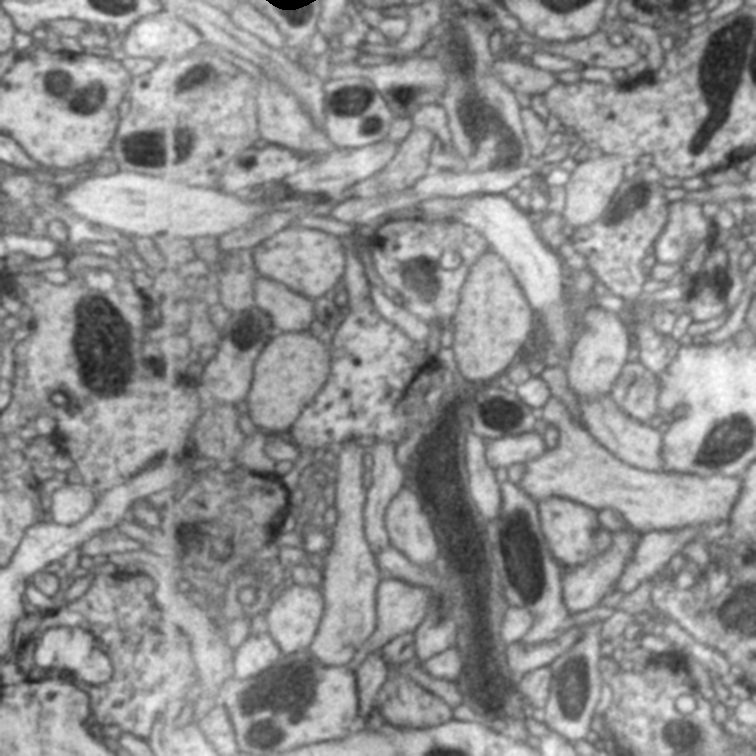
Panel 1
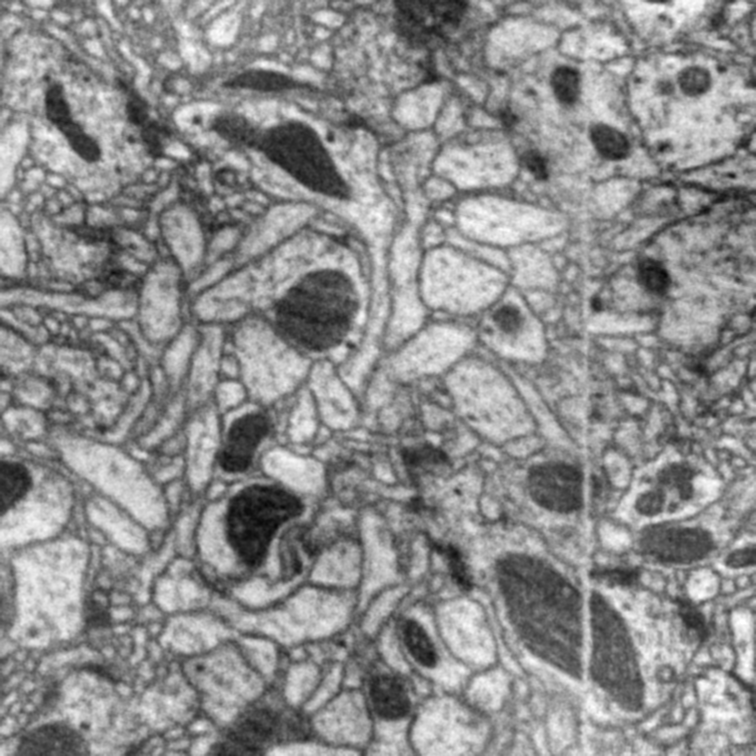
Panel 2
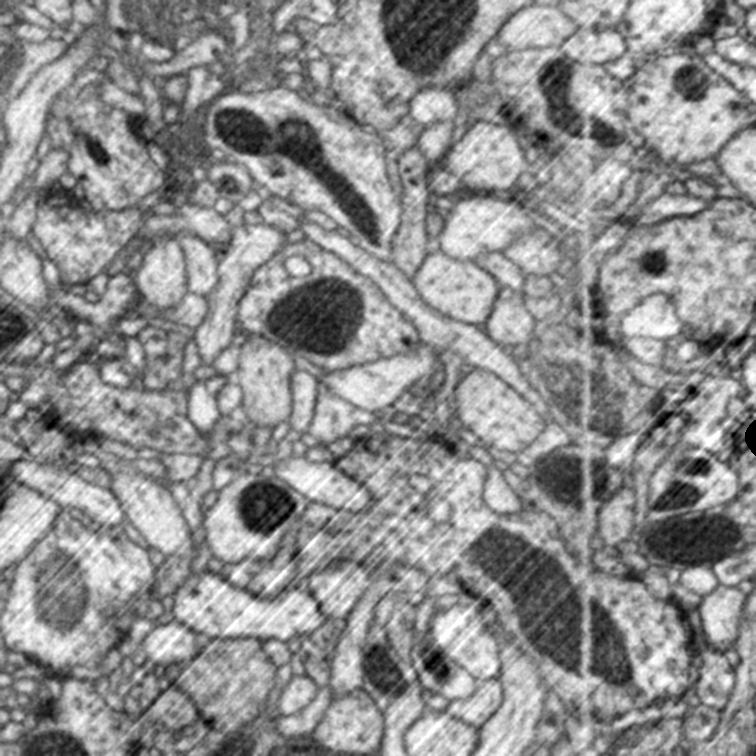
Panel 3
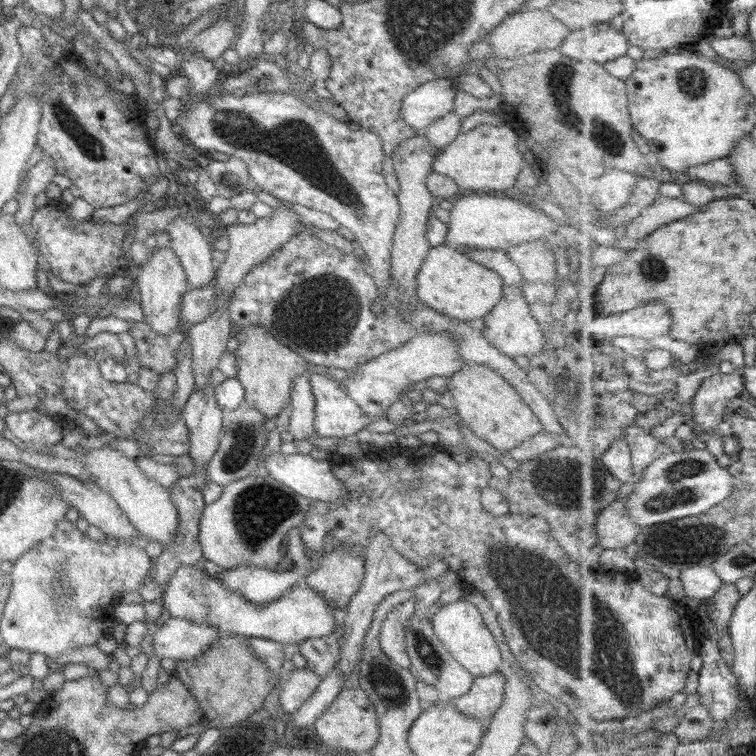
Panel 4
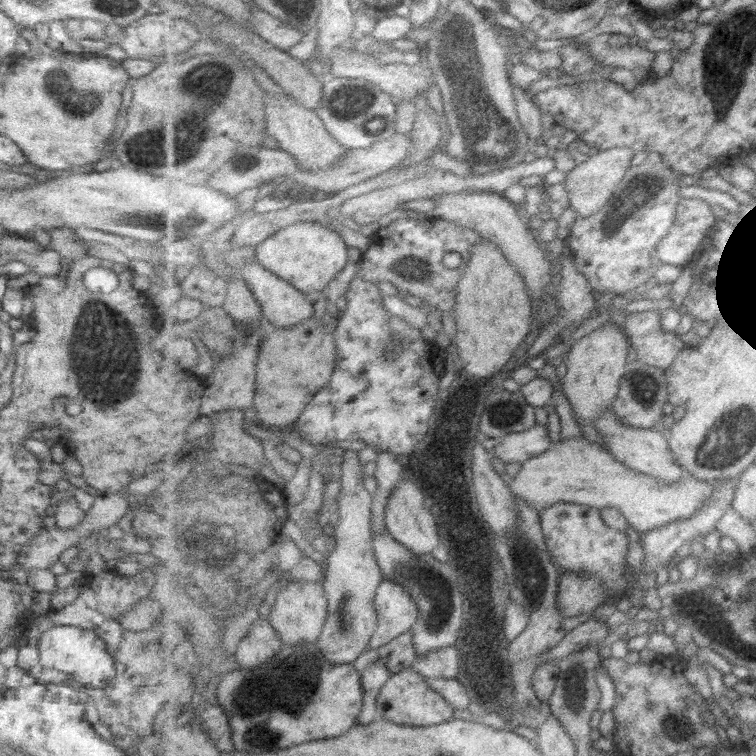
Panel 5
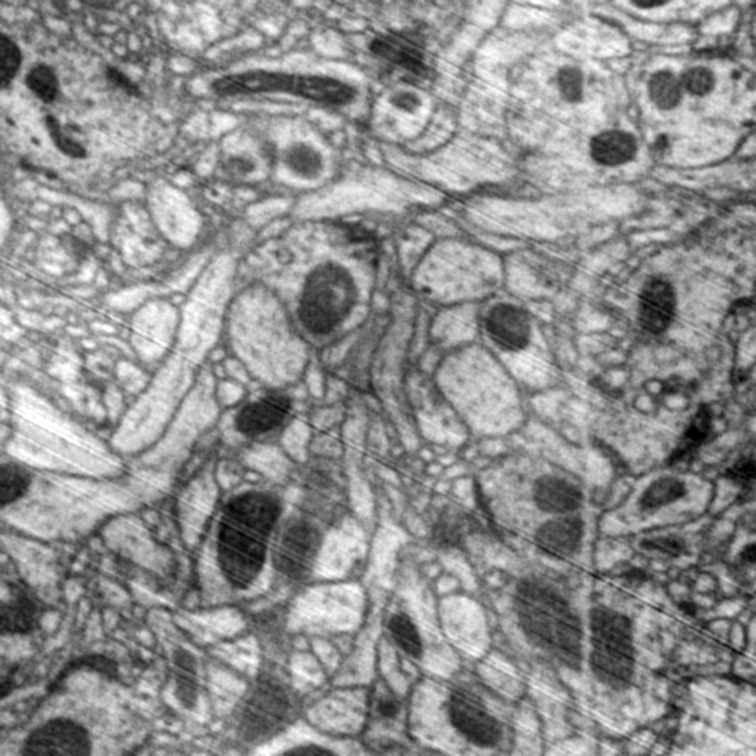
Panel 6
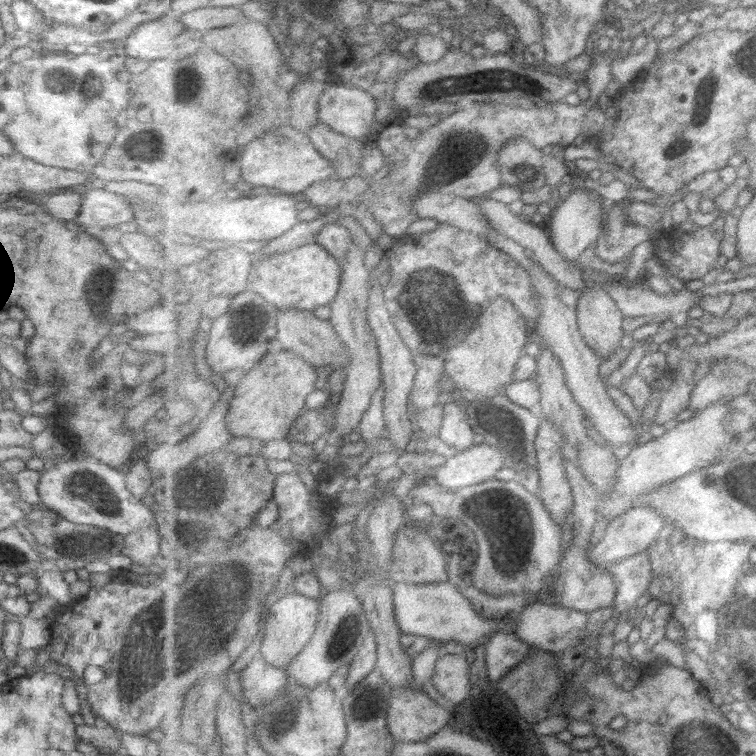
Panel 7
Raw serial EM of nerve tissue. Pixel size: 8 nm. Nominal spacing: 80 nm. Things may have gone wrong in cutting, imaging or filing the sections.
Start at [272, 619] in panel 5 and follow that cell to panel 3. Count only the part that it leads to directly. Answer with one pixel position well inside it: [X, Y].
[460, 632]

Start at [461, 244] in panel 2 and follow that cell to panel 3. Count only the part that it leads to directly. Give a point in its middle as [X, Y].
[507, 275]

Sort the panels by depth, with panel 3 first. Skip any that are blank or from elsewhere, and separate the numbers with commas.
3, 4, 2, 7, 6, 1, 5

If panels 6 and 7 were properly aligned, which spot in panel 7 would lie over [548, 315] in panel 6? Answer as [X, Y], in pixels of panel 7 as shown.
[207, 315]

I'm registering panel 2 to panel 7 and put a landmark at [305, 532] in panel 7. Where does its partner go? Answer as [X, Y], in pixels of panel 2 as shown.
[450, 532]

